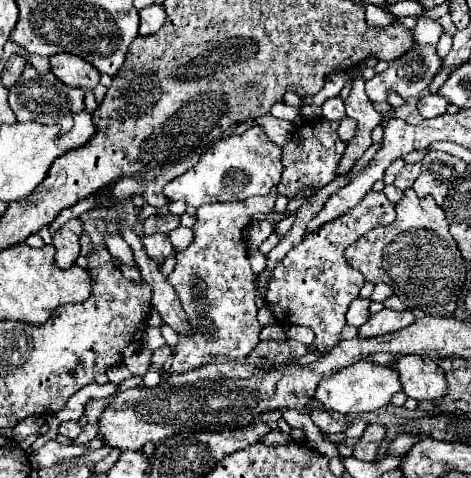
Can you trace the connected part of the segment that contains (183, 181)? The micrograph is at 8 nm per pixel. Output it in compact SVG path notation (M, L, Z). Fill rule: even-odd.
M252 126L240 136L228 136L210 146L194 168L166 184L164 194L168 200L184 200L194 208L212 202L234 202L258 194L268 194L270 188L276 186L280 180L280 158L282 150L262 132L262 128Z

